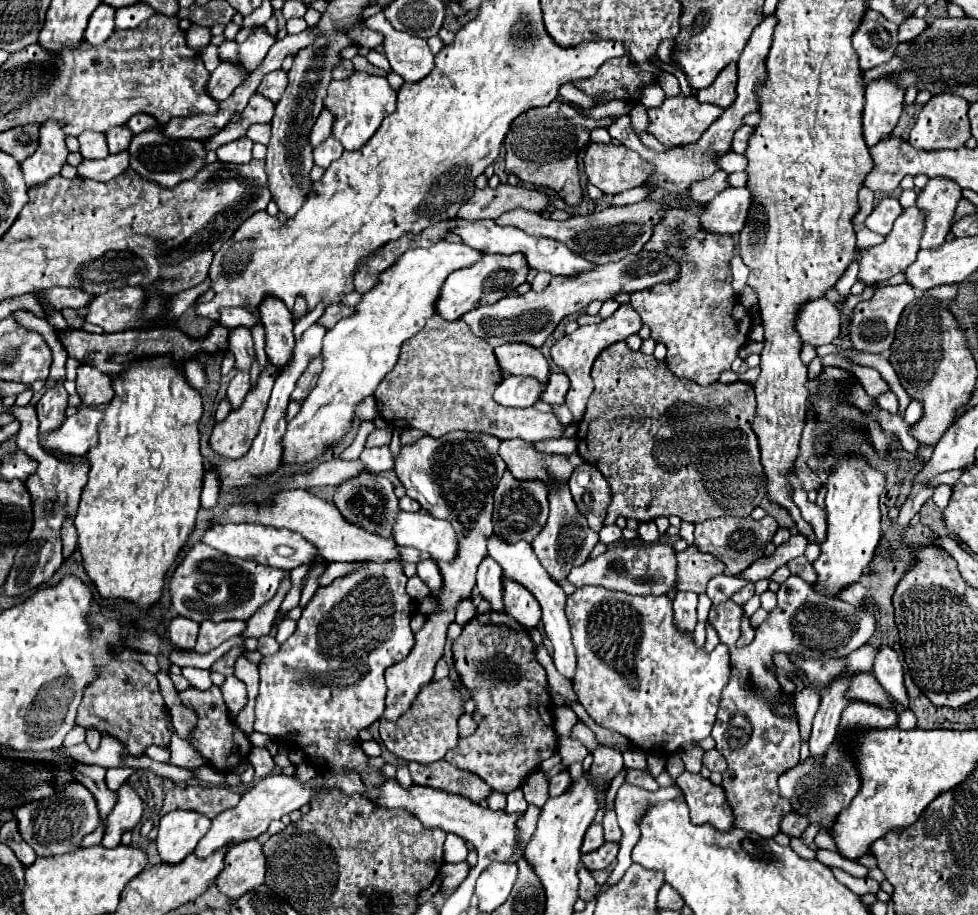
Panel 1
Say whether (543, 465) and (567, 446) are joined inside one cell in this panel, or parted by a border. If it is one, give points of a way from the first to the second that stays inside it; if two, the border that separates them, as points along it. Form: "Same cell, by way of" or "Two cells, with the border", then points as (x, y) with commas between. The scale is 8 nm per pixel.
Two cells, with the border (532, 443), (532, 447), (535, 447), (535, 450), (537, 452), (544, 453), (544, 455), (561, 455), (571, 457), (574, 453), (577, 452)

